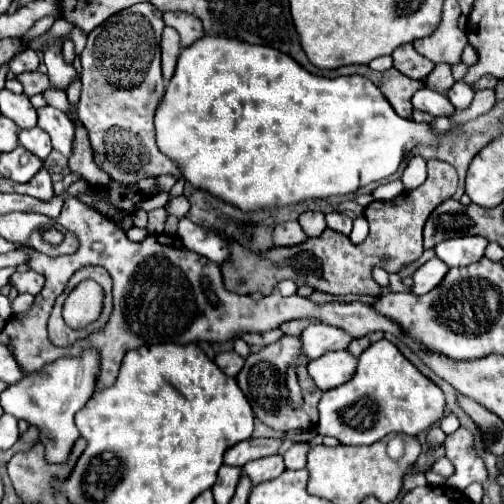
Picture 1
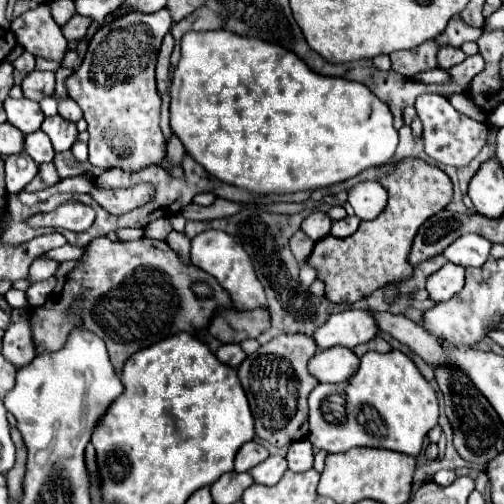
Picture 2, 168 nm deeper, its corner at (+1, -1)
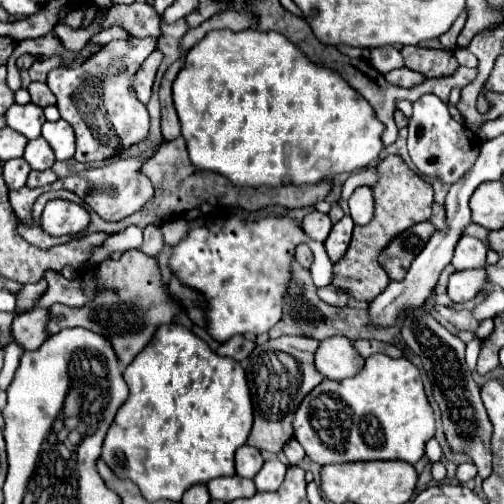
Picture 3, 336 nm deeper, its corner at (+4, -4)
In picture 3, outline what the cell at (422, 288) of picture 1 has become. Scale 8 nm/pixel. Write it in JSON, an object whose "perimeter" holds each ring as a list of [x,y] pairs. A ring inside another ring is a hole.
{"perimeter":[[[464,270],[454,272],[448,282],[448,296],[454,302],[468,302],[480,296],[486,288],[486,270]]]}

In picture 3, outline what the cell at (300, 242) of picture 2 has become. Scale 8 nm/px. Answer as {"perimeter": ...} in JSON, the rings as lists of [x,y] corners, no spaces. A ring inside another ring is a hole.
{"perimeter":[[[300,244],[300,246],[296,248],[296,262],[298,262],[302,268],[308,270],[310,264],[312,264],[312,258],[314,258],[314,256],[312,256],[312,252],[310,252],[310,248],[308,248],[306,244],[304,244],[304,246]]]}

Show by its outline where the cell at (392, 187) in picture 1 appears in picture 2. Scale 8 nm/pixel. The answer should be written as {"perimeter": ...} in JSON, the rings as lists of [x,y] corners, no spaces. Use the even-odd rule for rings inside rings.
{"perimeter":[[[373,181],[359,183],[349,191],[349,203],[355,209],[355,215],[362,220],[375,219],[385,209],[387,199],[387,189],[381,183]]]}

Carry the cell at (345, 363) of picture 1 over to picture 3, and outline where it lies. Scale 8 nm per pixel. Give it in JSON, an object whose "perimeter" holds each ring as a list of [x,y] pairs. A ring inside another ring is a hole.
{"perimeter":[[[332,336],[320,342],[316,350],[316,368],[330,380],[344,380],[356,376],[364,358],[356,352],[354,342],[346,336]]]}

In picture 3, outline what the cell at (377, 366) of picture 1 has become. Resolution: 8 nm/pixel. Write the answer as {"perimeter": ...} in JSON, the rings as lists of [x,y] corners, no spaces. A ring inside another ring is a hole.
{"perimeter":[[[386,354],[370,356],[358,376],[334,382],[324,380],[300,402],[294,414],[294,438],[306,450],[306,456],[320,466],[358,462],[358,460],[404,460],[418,462],[424,456],[426,442],[436,434],[434,412],[424,394],[418,368],[406,358],[390,358]]]}

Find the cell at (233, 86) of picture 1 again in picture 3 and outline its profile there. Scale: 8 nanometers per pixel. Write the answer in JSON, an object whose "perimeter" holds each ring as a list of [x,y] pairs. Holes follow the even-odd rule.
{"perimeter":[[[212,30],[208,32],[208,36],[204,36],[204,40],[200,40],[196,46],[192,46],[186,54],[186,62],[184,68],[178,72],[176,80],[174,80],[174,106],[178,110],[178,118],[182,124],[182,136],[188,142],[188,152],[190,152],[190,160],[192,164],[196,164],[196,168],[200,170],[212,170],[218,172],[222,176],[226,176],[228,180],[232,180],[236,186],[280,186],[284,184],[316,184],[318,180],[322,180],[324,176],[334,176],[334,174],[344,174],[344,172],[354,172],[356,168],[366,168],[372,160],[378,158],[382,146],[382,132],[384,132],[384,124],[380,124],[380,120],[376,120],[376,114],[372,110],[372,106],[360,96],[356,94],[348,84],[344,84],[342,76],[332,72],[330,68],[318,66],[314,62],[310,62],[298,46],[294,46],[292,42],[288,42],[284,36],[276,34],[276,32],[260,32],[260,30],[242,30],[242,32],[232,32],[232,30]],[[290,142],[304,142],[298,148],[298,156],[292,156],[288,146]]]}

